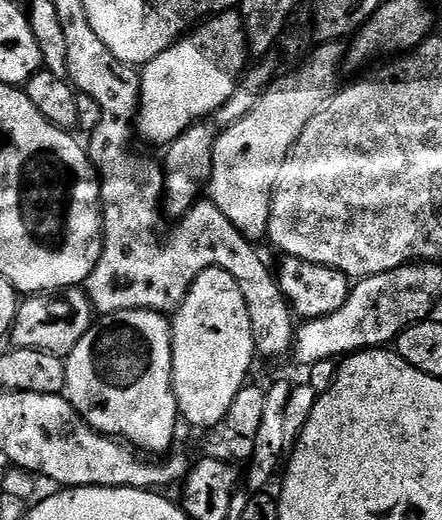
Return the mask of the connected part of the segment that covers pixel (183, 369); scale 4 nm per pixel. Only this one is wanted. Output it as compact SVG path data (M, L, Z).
M208 269L191 283L183 303L172 314L172 387L178 416L193 427L212 429L248 382L255 358L251 315L239 283L227 271Z

